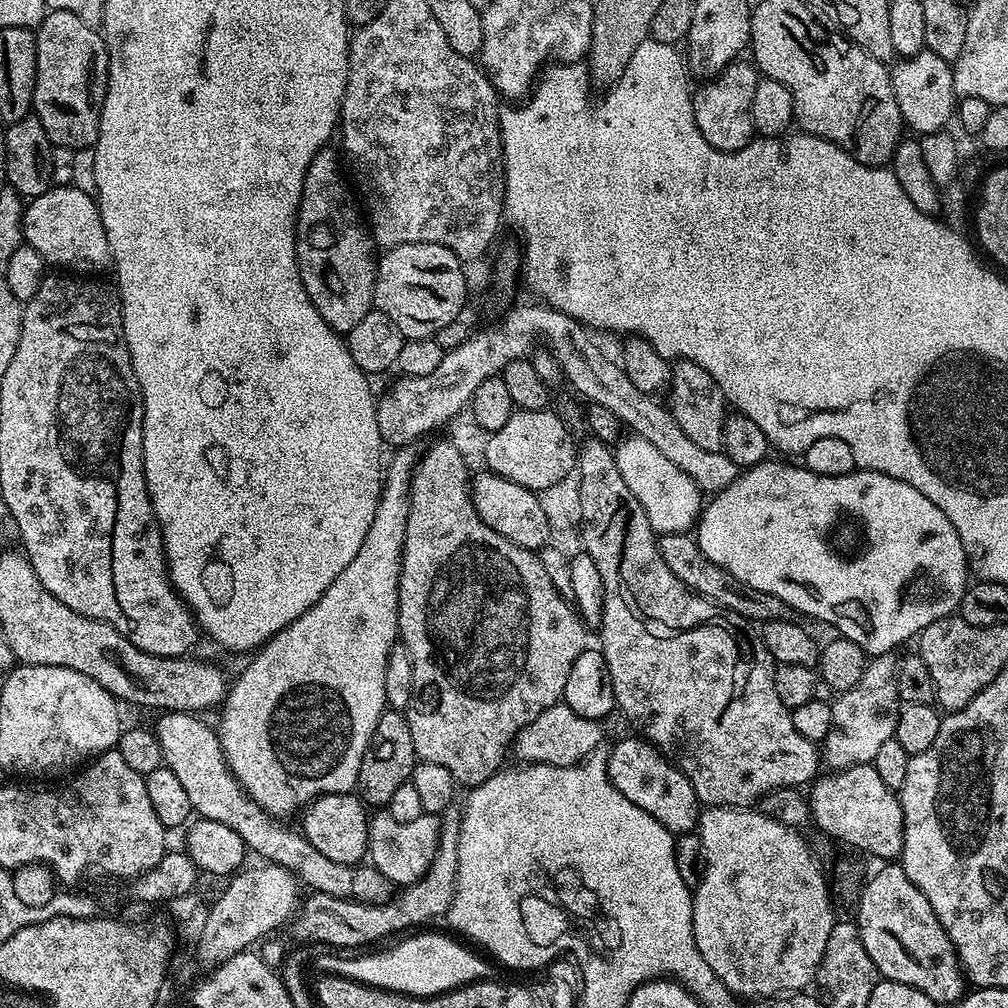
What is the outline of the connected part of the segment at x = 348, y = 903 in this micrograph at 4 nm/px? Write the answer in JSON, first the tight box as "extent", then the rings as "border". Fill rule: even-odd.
{"extent":[290,810,461,950],"border":[[[449,810],[443,813],[442,823],[440,826],[440,841],[438,842],[438,850],[434,854],[434,862],[430,866],[430,870],[418,882],[414,882],[413,884],[409,884],[407,886],[401,887],[399,891],[397,891],[400,892],[397,894],[397,896],[395,893],[395,895],[385,900],[384,903],[382,904],[363,904],[362,902],[358,902],[357,900],[343,900],[342,898],[334,898],[330,894],[322,894],[321,892],[312,892],[311,895],[309,895],[310,897],[309,900],[307,897],[307,899],[305,899],[303,903],[299,905],[298,911],[294,919],[291,921],[290,929],[292,928],[293,934],[296,935],[297,938],[300,940],[313,940],[313,942],[316,944],[329,944],[329,946],[327,947],[332,950],[342,950],[338,948],[358,948],[354,950],[364,950],[369,947],[367,946],[367,944],[372,944],[375,942],[375,940],[384,940],[387,938],[387,936],[394,935],[395,932],[402,932],[400,934],[404,934],[407,933],[409,930],[419,929],[421,926],[424,926],[424,925],[419,926],[419,924],[424,924],[427,922],[427,920],[434,919],[435,916],[443,917],[445,913],[447,913],[448,908],[452,905],[452,899],[454,898],[454,894],[456,893],[456,875],[458,874],[458,838],[460,837],[460,817],[461,817],[461,813],[456,810]]]}

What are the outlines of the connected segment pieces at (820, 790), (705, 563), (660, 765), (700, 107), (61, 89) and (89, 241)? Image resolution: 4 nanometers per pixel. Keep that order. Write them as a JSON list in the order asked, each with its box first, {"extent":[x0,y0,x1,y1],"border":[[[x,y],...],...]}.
[{"extent":[807,764,904,862],"border":[[[871,764],[842,768],[828,775],[832,776],[821,775],[811,785],[812,793],[807,793],[811,823],[816,823],[826,835],[860,852],[881,856],[884,862],[895,861],[904,845],[904,819],[899,795],[878,778],[878,770],[874,770]]]},{"extent":[658,532,793,622],"border":[[[682,532],[666,534],[659,537],[658,543],[666,566],[670,566],[670,570],[674,570],[674,578],[681,580],[690,591],[696,593],[697,597],[703,598],[721,609],[735,612],[737,616],[744,617],[748,622],[793,619],[792,608],[786,606],[786,602],[782,602],[782,598],[778,598],[774,594],[762,594],[762,590],[754,590],[750,586],[738,582],[738,578],[734,578],[726,570],[722,570],[717,564],[707,559],[691,535]]]},{"extent":[608,739,698,834],"border":[[[643,739],[620,740],[611,745],[608,753],[608,777],[612,785],[618,789],[634,806],[642,806],[646,814],[650,814],[666,830],[673,834],[688,834],[698,824],[698,801],[694,794],[694,786],[684,777],[683,771],[677,768],[655,744]]]},{"extent":[692,58,758,152],"border":[[[740,58],[726,65],[716,76],[705,79],[692,97],[692,117],[706,142],[723,152],[736,152],[754,138],[752,103],[758,79],[755,63]]]},{"extent":[32,11,108,148],"border":[[[49,11],[45,15],[44,21],[41,22],[39,28],[35,29],[36,34],[36,81],[34,82],[34,94],[32,95],[32,112],[42,122],[42,126],[46,130],[48,140],[57,148],[90,148],[93,147],[98,138],[98,130],[100,129],[100,111],[104,105],[104,99],[108,93],[108,48],[104,44],[104,37],[97,29],[86,26],[86,22],[82,22],[82,18],[74,18],[74,14],[69,12]]]},{"extent":[23,186,113,274],"border":[[[53,186],[27,201],[23,243],[34,246],[49,265],[65,264],[68,267],[65,269],[72,274],[100,274],[103,268],[113,267],[97,197],[71,186]]]}]

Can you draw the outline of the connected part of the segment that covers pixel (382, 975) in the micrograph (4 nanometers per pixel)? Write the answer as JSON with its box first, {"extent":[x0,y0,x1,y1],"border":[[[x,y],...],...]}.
{"extent":[312,932,491,997],"border":[[[423,932],[409,935],[404,938],[406,940],[372,955],[366,952],[355,955],[358,956],[356,958],[340,958],[338,956],[341,955],[325,952],[326,954],[313,959],[312,966],[321,975],[342,976],[373,988],[423,997],[451,992],[455,988],[479,983],[491,977],[489,961],[476,956],[472,952],[474,950],[460,944],[462,942],[459,939],[436,932]]]}

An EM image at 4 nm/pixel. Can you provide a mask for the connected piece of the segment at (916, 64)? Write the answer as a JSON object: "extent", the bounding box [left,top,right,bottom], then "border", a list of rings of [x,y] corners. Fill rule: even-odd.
{"extent":[891,50,958,133],"border":[[[927,50],[903,57],[897,68],[891,69],[892,93],[898,102],[901,121],[913,128],[913,133],[943,132],[954,120],[958,97],[954,90],[952,64]]]}

